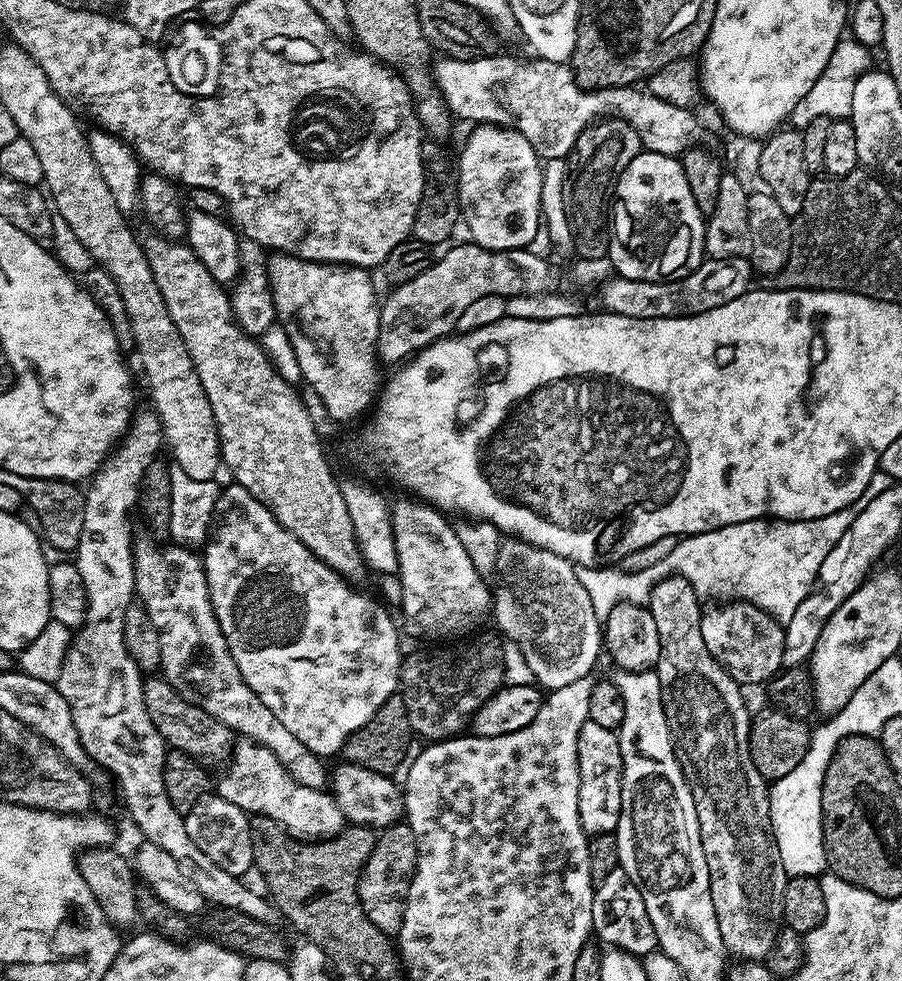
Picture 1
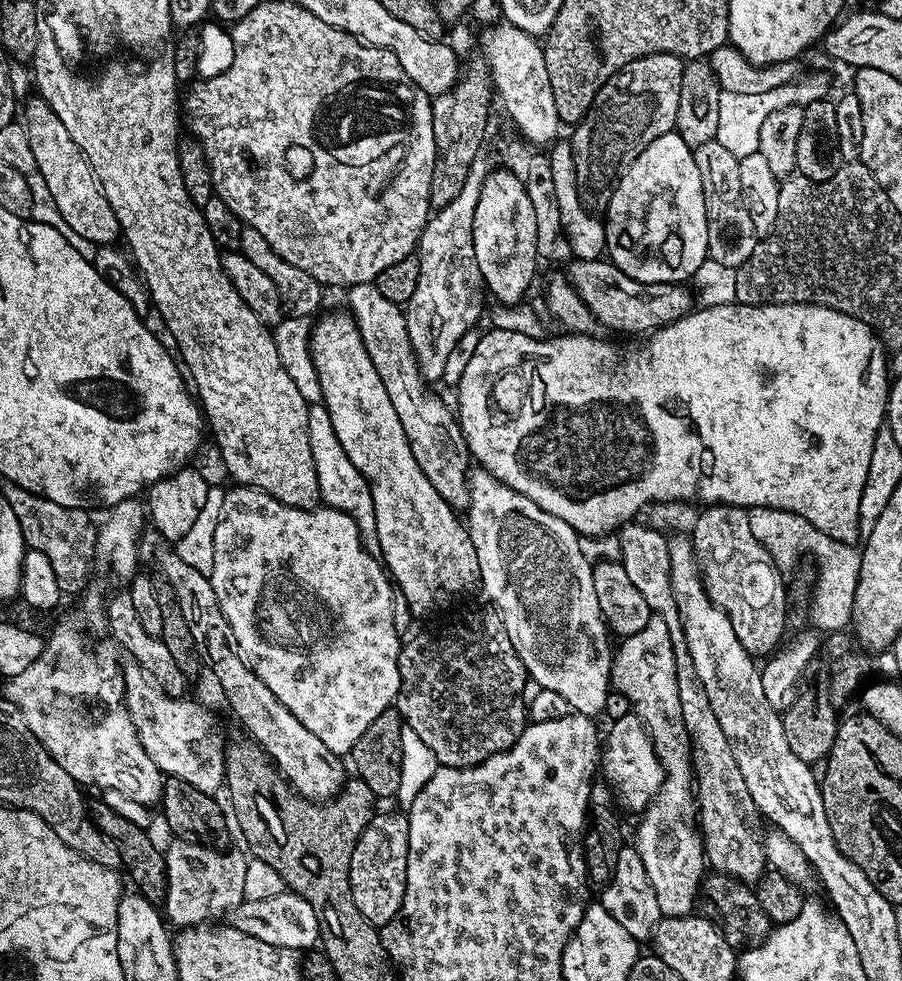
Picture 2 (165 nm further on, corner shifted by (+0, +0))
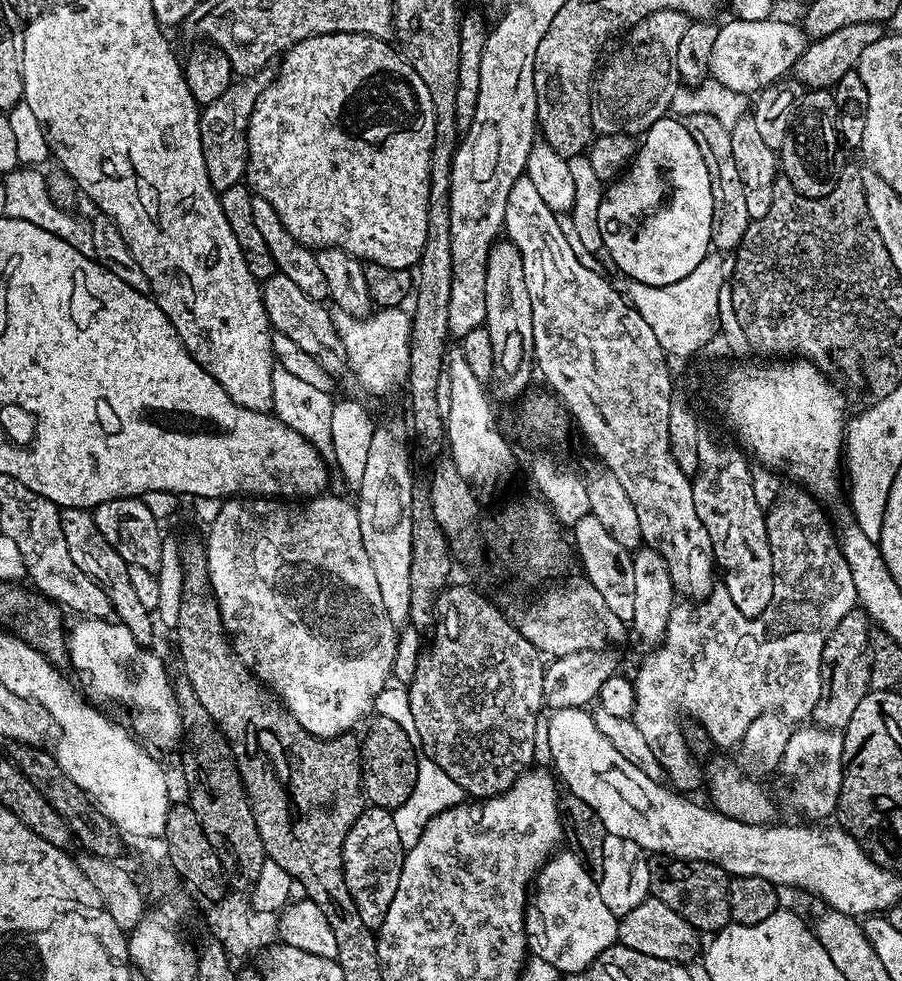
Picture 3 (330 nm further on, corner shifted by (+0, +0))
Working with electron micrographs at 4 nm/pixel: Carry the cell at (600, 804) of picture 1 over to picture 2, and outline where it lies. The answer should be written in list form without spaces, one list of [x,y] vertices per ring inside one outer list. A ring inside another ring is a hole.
[[[635,714],[611,721],[612,729],[602,740],[602,776],[616,787],[620,800],[635,814],[643,813],[651,804],[652,799],[664,781],[664,767],[656,753],[656,746],[652,742],[644,723]]]

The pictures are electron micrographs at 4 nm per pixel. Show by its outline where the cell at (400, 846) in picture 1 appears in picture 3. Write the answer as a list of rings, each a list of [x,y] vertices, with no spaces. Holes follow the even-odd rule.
[[[365,807],[354,826],[350,826],[342,850],[346,890],[350,890],[350,898],[354,898],[354,906],[362,922],[373,930],[379,930],[382,926],[386,910],[390,910],[390,902],[394,902],[394,894],[398,891],[398,878],[402,878],[406,849],[398,840],[392,815],[386,808]]]

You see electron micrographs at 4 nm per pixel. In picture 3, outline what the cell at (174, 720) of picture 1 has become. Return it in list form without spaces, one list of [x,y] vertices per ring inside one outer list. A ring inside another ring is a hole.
[[[66,508],[60,513],[60,521],[62,534],[66,534],[66,550],[70,550],[70,554],[76,557],[80,569],[94,582],[98,582],[102,590],[106,590],[106,598],[110,598],[115,619],[124,624],[126,630],[130,630],[130,634],[138,638],[140,644],[151,645],[152,635],[155,634],[157,628],[153,613],[148,612],[146,606],[142,606],[133,584],[130,583],[128,564],[122,560],[117,550],[106,542],[101,530],[98,530],[98,526],[95,525],[93,513],[86,508]]]

